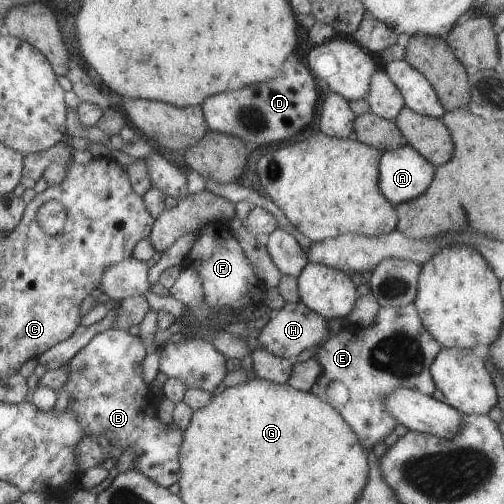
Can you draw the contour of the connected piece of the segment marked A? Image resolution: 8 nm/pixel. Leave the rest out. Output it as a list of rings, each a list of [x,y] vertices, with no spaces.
[[[407,144],[381,153],[379,187],[393,205],[405,203],[428,190],[435,172],[436,167]]]

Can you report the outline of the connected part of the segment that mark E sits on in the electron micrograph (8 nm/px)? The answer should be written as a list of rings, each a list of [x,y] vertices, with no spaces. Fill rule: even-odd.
[[[415,303],[400,308],[380,307],[373,325],[363,327],[356,335],[343,328],[339,334],[328,336],[327,339],[315,357],[321,368],[320,376],[309,392],[330,404],[342,415],[358,435],[366,452],[373,450],[373,446],[383,440],[384,436],[398,424],[386,410],[385,400],[388,395],[399,388],[416,389],[422,394],[432,395],[437,388],[431,375],[431,366],[443,348],[426,330]]]

